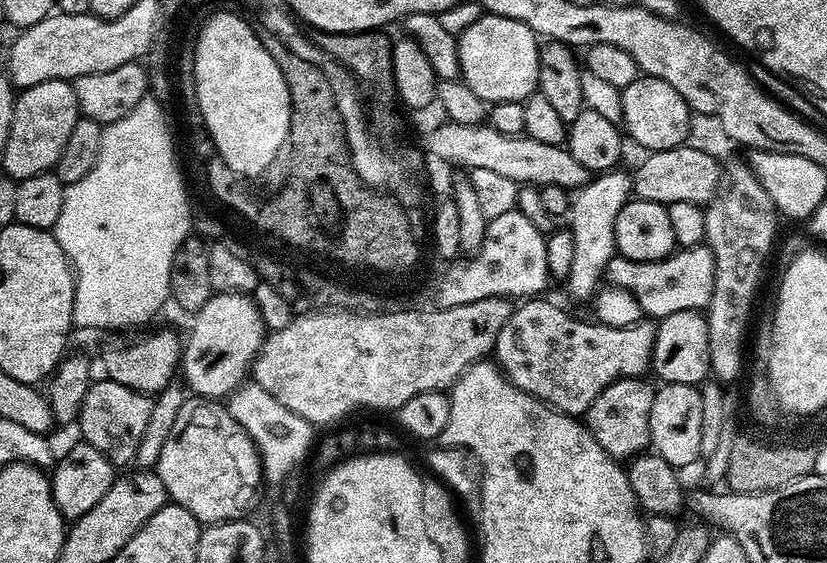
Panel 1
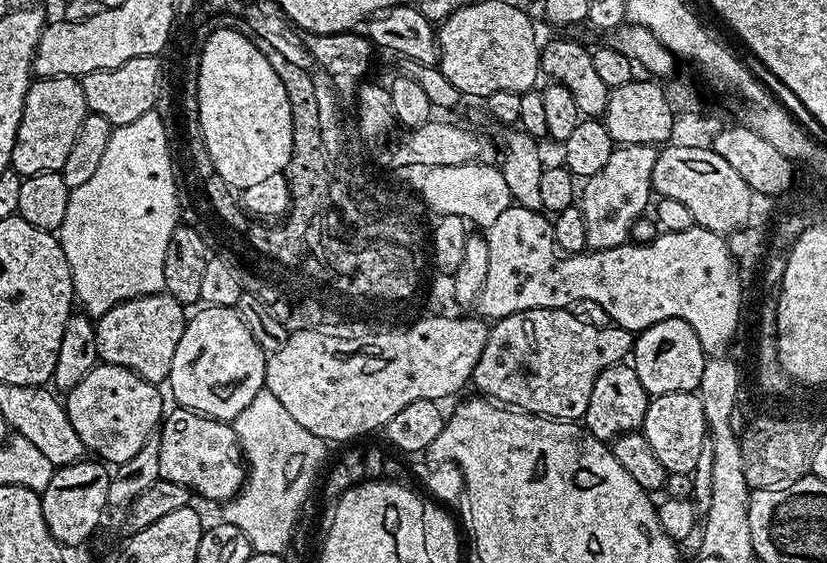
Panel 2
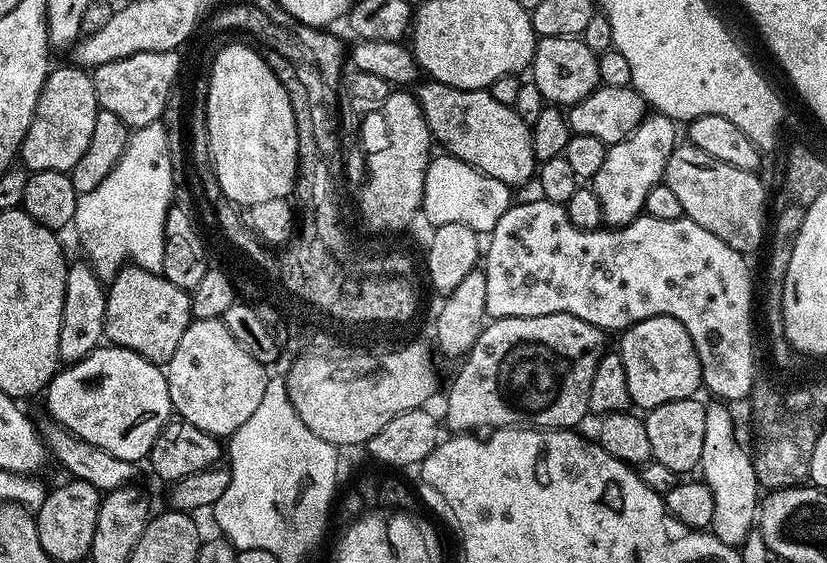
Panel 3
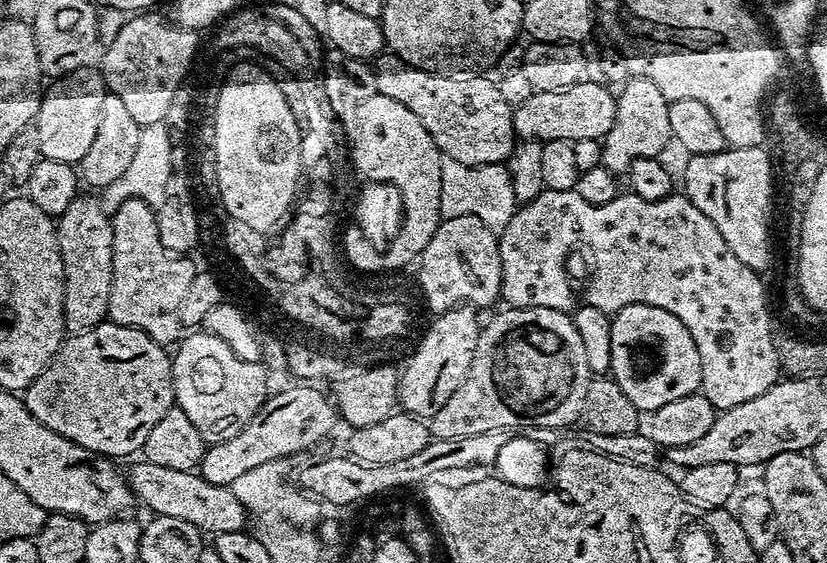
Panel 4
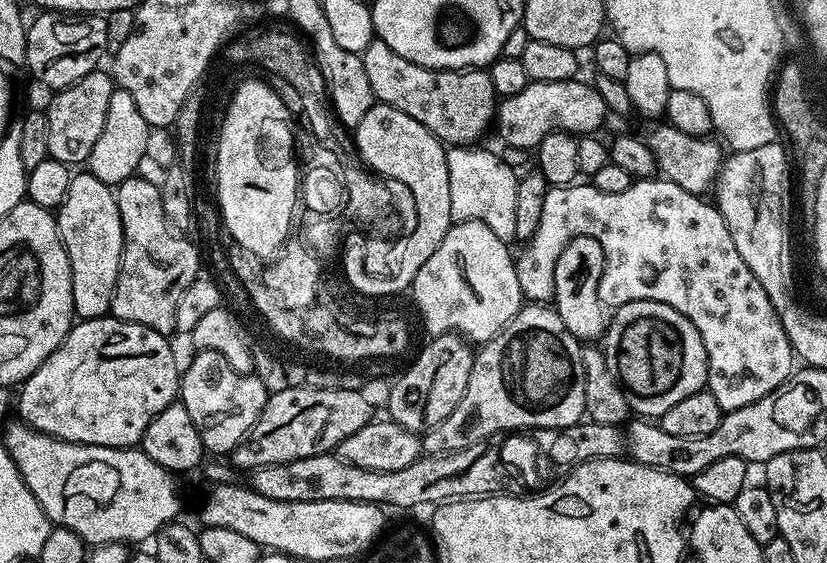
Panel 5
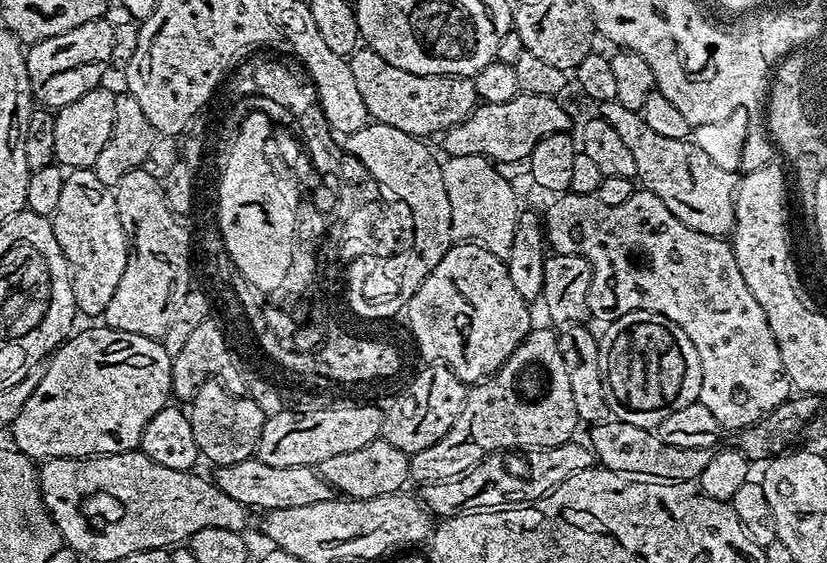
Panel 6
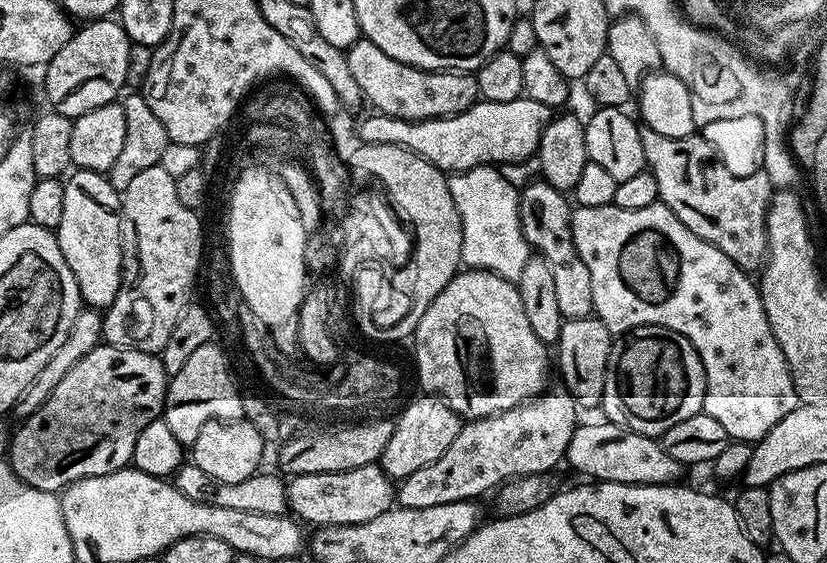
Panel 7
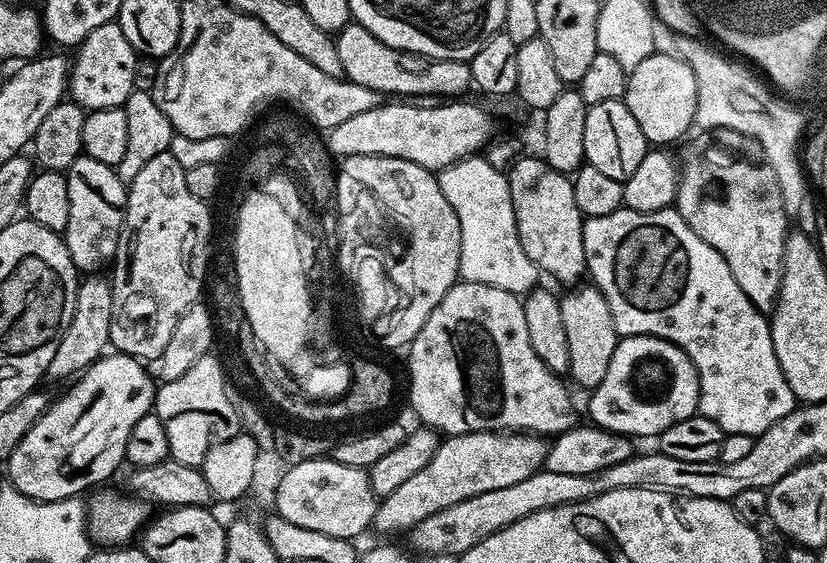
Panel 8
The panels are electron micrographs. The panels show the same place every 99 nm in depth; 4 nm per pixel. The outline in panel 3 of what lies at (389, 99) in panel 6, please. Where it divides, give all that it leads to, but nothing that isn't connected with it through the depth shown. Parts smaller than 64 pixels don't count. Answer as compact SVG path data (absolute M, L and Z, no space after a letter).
M435 82L424 83L428 84L421 83L414 95L420 102L433 141L439 147L441 144L447 155L456 156L490 178L498 178L498 182L512 190L537 175L538 161L532 145L532 129L525 120L518 118L513 105L497 102L483 88L462 90Z

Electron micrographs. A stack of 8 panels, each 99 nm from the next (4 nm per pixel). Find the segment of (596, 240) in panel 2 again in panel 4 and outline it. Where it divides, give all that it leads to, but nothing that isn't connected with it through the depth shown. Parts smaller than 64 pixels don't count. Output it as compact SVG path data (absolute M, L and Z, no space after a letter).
M643 78L629 79L628 83L619 89L616 96L616 118L610 134L602 141L600 163L613 174L627 173L638 159L659 157L660 151L667 144L673 143L670 130L669 100L662 90L652 82Z

